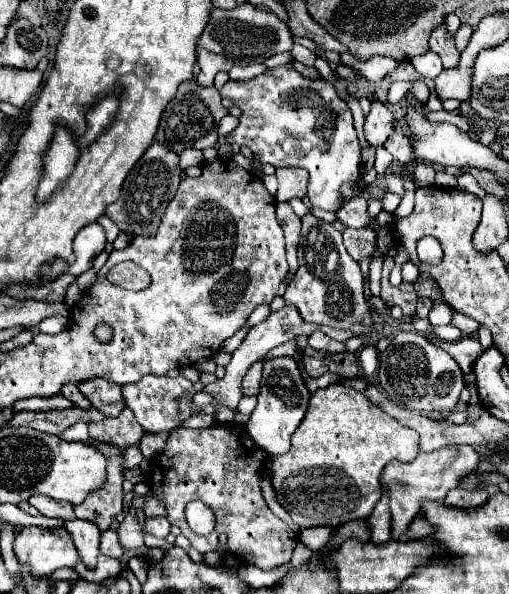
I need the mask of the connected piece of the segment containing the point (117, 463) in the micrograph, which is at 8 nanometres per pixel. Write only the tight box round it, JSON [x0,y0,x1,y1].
[75,438,123,530]

